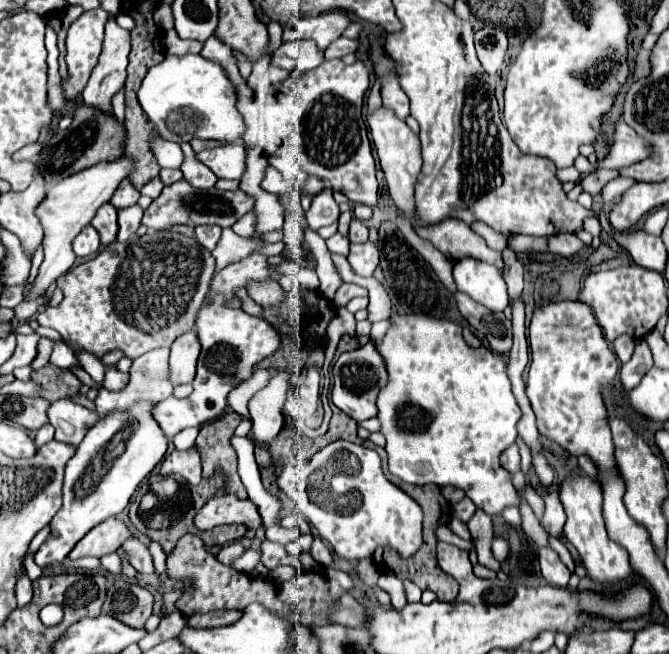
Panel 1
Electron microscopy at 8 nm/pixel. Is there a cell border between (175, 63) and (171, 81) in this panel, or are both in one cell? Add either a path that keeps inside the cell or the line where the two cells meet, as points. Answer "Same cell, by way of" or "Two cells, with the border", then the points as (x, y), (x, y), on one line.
Same cell, by way of (174, 72)

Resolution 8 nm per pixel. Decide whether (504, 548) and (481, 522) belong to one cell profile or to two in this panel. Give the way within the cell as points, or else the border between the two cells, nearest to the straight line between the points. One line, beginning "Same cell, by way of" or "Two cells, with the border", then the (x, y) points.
Two cells, with the border (495, 532), (493, 534), (493, 537), (491, 538), (491, 552), (494, 556), (494, 559), (496, 561), (499, 561), (501, 564)

